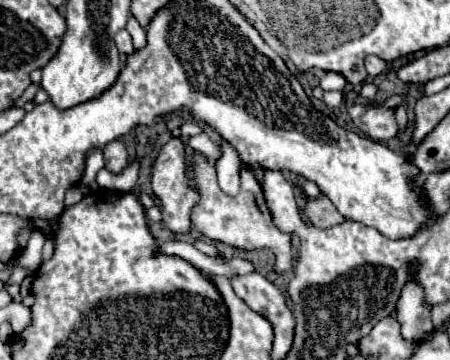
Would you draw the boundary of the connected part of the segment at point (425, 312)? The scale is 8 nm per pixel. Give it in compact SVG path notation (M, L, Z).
M407 282L401 298L397 302L397 320L401 324L401 334L407 340L423 340L433 332L431 312L423 304L423 290L417 282Z

